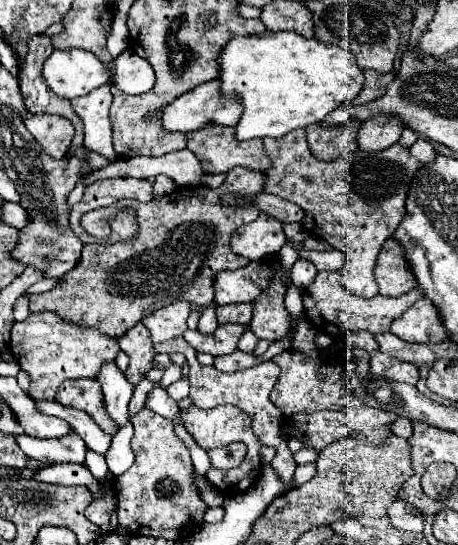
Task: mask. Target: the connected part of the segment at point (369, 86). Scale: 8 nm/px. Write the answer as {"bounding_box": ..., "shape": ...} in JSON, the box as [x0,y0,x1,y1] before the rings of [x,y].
{"bounding_box":[354,70,394,106],"shape":[[[364,70],[364,88],[362,92],[358,94],[358,98],[354,98],[354,106],[360,106],[360,104],[368,104],[376,98],[380,98],[384,92],[386,92],[386,86],[394,80],[394,74],[388,72],[388,74],[380,74],[376,70]]]}

